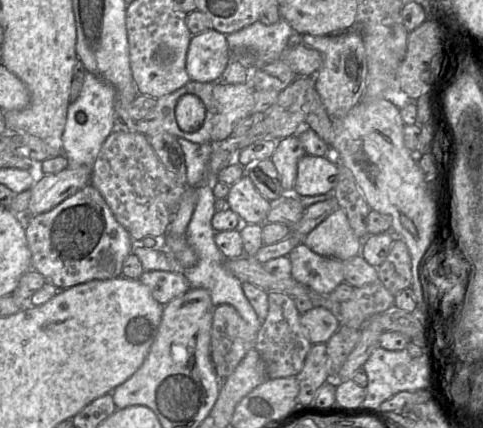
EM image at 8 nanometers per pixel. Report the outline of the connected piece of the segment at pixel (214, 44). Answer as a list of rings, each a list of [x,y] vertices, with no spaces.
[[[211,28],[191,37],[186,71],[192,81],[214,83],[231,60],[226,35]]]

